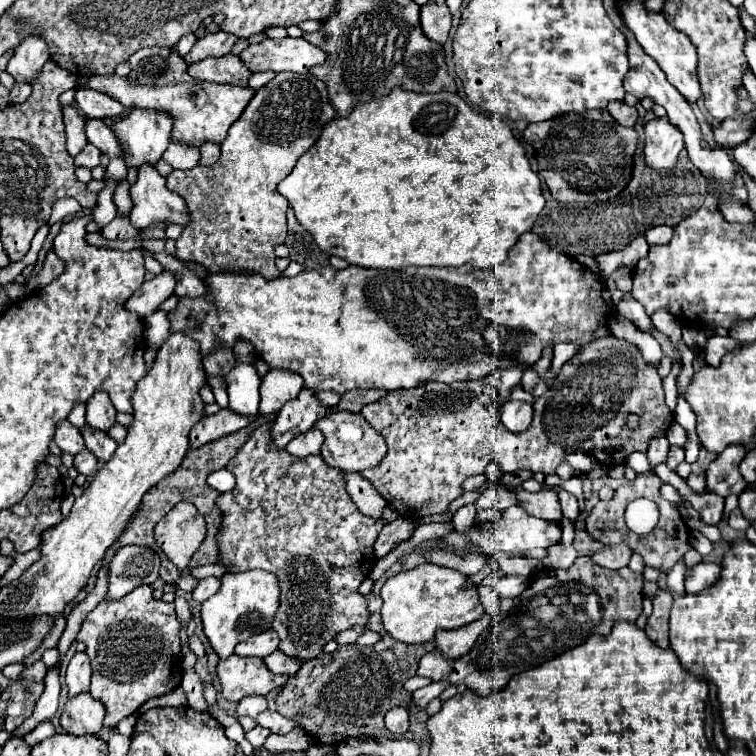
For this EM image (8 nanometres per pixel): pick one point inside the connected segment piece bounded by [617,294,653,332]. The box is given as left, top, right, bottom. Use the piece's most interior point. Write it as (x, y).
(629, 307)

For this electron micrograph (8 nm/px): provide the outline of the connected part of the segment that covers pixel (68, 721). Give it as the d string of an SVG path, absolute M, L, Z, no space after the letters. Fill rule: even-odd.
M89 692L77 694L75 698L69 698L59 724L67 734L83 736L83 734L97 734L101 730L101 722L105 716L105 708L99 700L95 700Z

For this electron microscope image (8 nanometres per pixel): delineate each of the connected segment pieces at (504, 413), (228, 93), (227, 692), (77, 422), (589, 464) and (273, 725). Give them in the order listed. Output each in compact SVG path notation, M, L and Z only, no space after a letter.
M509 400L501 408L501 418L511 432L523 432L533 420L533 404L523 400Z
M171 48L168 59L167 74L161 74L153 86L139 86L123 76L77 76L79 88L91 88L99 90L113 100L121 102L125 108L143 108L143 110L159 110L165 114L171 114L173 118L173 130L171 130L171 142L183 142L189 146L201 146L203 142L215 142L221 144L227 136L229 126L243 114L245 106L253 98L255 90L251 88L239 88L229 84L205 84L197 82L187 74L187 66L183 58L179 56L176 48Z
M229 656L219 662L217 676L223 688L223 696L231 702L239 702L247 694L269 694L271 690L283 686L287 676L275 676L267 670L259 658Z
M77 403L68 416L68 420L77 428L81 428L86 424L86 408L84 407L86 407L85 404Z
M574 452L566 456L565 461L574 469L587 473L591 471L595 465L595 459L583 452Z
M265 710L263 714L259 714L255 722L257 722L259 726L275 732L275 734L287 734L291 728L299 726L297 720L287 720L287 718L281 716L279 712L271 712L271 710Z

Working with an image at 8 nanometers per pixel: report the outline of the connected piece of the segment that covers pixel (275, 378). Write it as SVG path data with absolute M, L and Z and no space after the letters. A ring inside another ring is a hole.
M271 368L261 384L261 406L259 414L269 416L277 414L285 402L293 400L303 388L303 378L291 370Z

